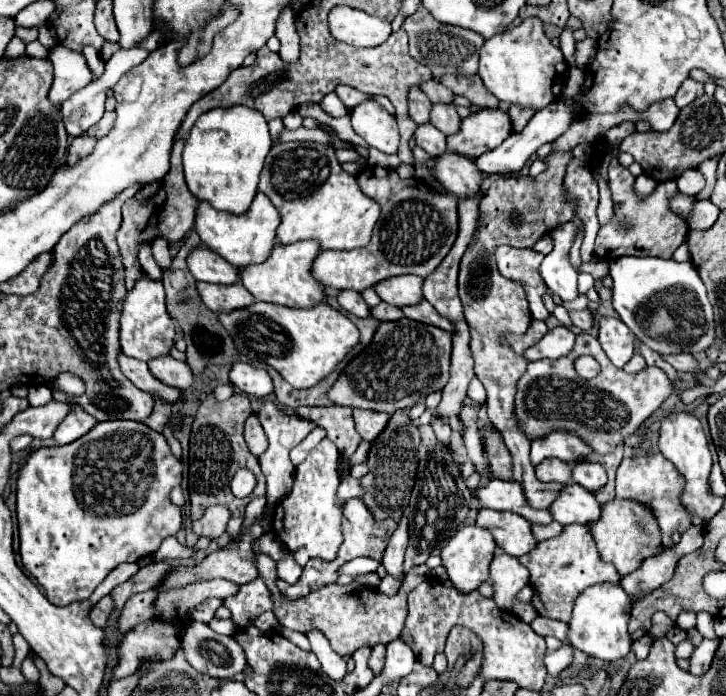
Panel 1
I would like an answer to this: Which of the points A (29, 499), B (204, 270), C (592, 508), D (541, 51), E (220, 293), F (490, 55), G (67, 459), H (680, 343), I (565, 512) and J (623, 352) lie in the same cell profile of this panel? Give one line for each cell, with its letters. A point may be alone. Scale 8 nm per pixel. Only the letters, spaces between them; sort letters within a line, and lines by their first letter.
A G
B
C I
D F
E
H
J

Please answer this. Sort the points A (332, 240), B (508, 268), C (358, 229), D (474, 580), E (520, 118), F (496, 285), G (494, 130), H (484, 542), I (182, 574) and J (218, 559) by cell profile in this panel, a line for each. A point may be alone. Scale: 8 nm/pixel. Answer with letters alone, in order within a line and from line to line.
A C
B
D H
E
F
G
I J

